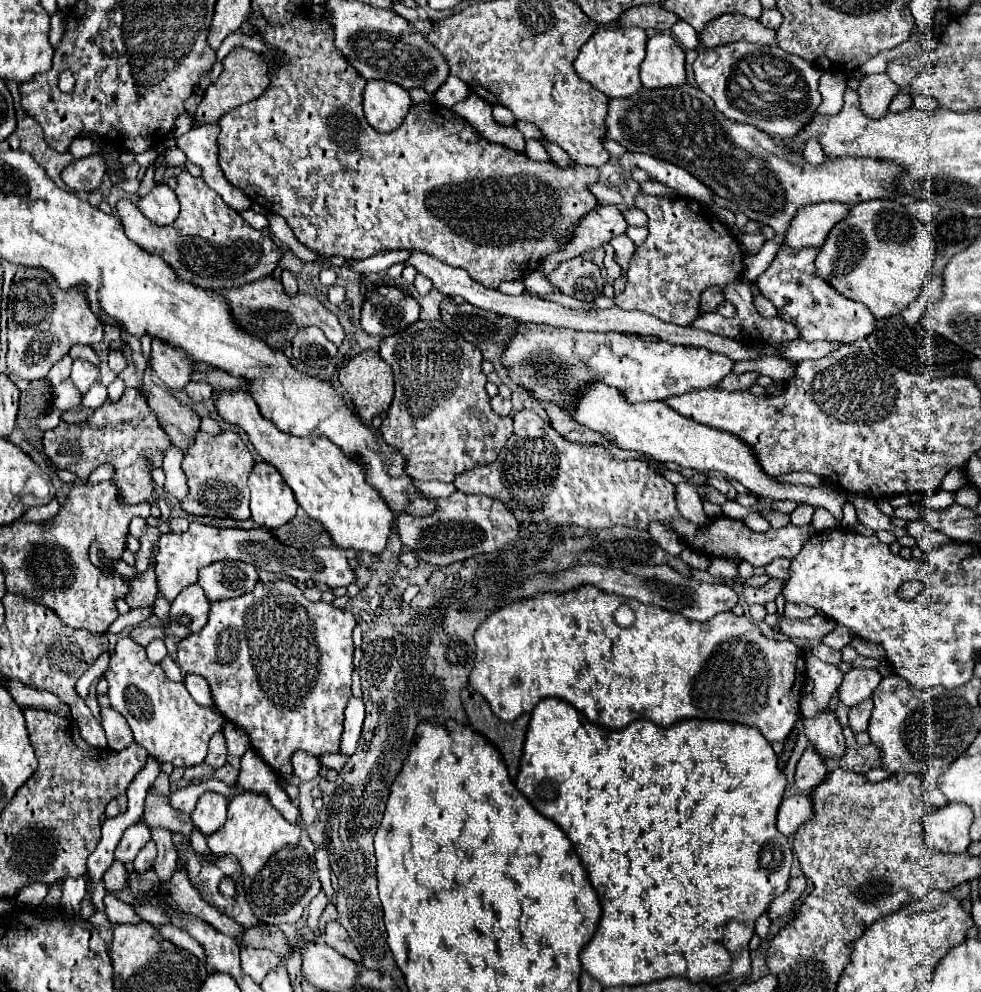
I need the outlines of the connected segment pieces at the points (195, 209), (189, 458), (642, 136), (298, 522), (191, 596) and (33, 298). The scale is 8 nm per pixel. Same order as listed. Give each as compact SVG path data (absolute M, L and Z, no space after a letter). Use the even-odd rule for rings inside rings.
M187 170L177 178L181 212L179 218L169 226L153 224L145 214L141 214L137 204L127 198L121 198L115 204L125 234L137 246L145 248L145 252L161 256L173 268L173 272L181 276L181 280L209 290L237 288L239 284L255 282L277 268L281 250L271 240L271 232L267 228L251 228L239 212L229 208L221 196L217 196L217 192L207 188L203 178L191 176Z
M225 430L217 438L211 438L209 434L201 432L195 444L185 452L183 470L189 482L189 496L181 500L181 506L195 516L217 516L217 518L237 518L237 520L251 518L247 478L253 472L253 466L255 460L249 448L235 432Z
M689 84L675 86L675 88L659 88L659 90L644 90L633 98L622 98L609 102L609 116L607 116L607 138L619 142L631 152L643 152L657 156L661 160L667 160L671 164L677 164L685 168L689 174L693 174L697 180L701 180L709 190L715 192L715 196L721 196L725 200L731 200L739 212L749 216L755 222L767 224L775 230L775 238L767 240L762 249L756 255L747 255L744 258L743 276L750 282L757 278L770 266L776 256L779 246L785 240L785 228L789 228L789 220L797 214L801 206L815 204L815 202L843 202L843 204L859 204L873 198L893 198L893 180L901 172L899 166L869 158L827 158L821 168L815 168L803 160L801 154L789 154L785 152L777 140L773 140L769 134L757 130L751 124L735 122L721 112L717 112L713 100L705 96L699 88L693 88Z
M297 510L297 516L281 526L281 528L275 528L273 534L289 544L289 546L295 546L295 548L319 548L319 546L333 546L333 540L329 536L329 532L325 532L325 528L307 516L305 510Z
M199 584L187 586L171 602L169 630L177 638L187 638L189 634L199 632L209 620L209 600Z
M19 268L19 272L13 278L11 292L9 292L9 352L7 352L7 368L11 374L23 378L23 380L43 380L51 366L61 360L73 344L85 344L85 346L99 346L103 342L103 322L93 316L89 308L89 300L85 300L85 292L81 288L69 288L69 292L61 290L57 280L45 268Z

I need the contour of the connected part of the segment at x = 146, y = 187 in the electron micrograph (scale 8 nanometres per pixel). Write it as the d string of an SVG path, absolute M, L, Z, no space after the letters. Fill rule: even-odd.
M149 166L147 168L147 172L145 172L145 176L143 176L143 180L141 180L141 186L139 186L139 196L145 196L153 186L155 186L155 178L153 178L153 174L155 174L155 168L153 166Z

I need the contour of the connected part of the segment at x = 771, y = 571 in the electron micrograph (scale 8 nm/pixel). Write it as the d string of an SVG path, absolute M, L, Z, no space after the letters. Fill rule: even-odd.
M777 558L773 560L771 564L765 566L765 572L771 576L771 578L781 578L781 580L787 580L789 578L789 562L787 558Z

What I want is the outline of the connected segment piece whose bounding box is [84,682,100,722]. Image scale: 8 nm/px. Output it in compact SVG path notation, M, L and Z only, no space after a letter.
M97 682L91 684L89 694L84 701L88 708L90 708L93 716L95 716L95 718L100 722L100 706L97 700L96 684Z

